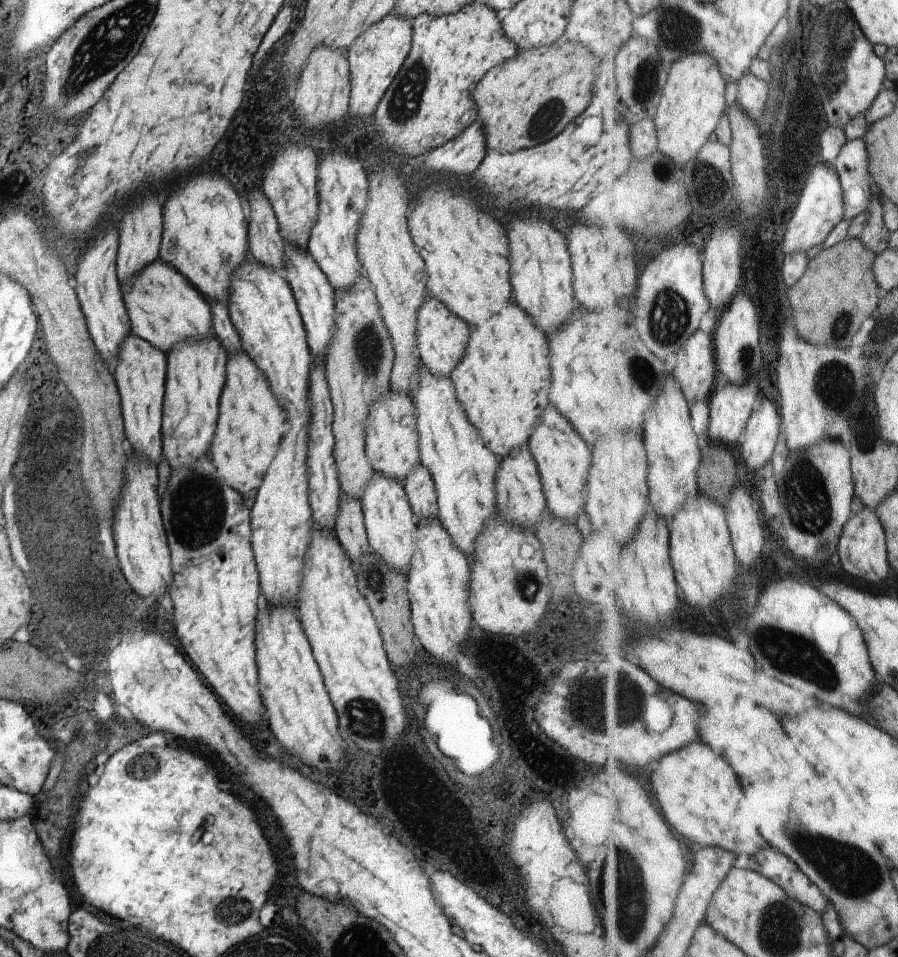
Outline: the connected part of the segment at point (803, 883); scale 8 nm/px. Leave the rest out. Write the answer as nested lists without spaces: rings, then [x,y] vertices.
[[[764,848],[756,856],[741,856],[737,862],[741,869],[751,869],[766,874],[768,878],[780,884],[791,898],[812,906],[820,913],[830,908],[832,900],[826,892],[808,876],[806,872],[787,853],[776,848]]]

